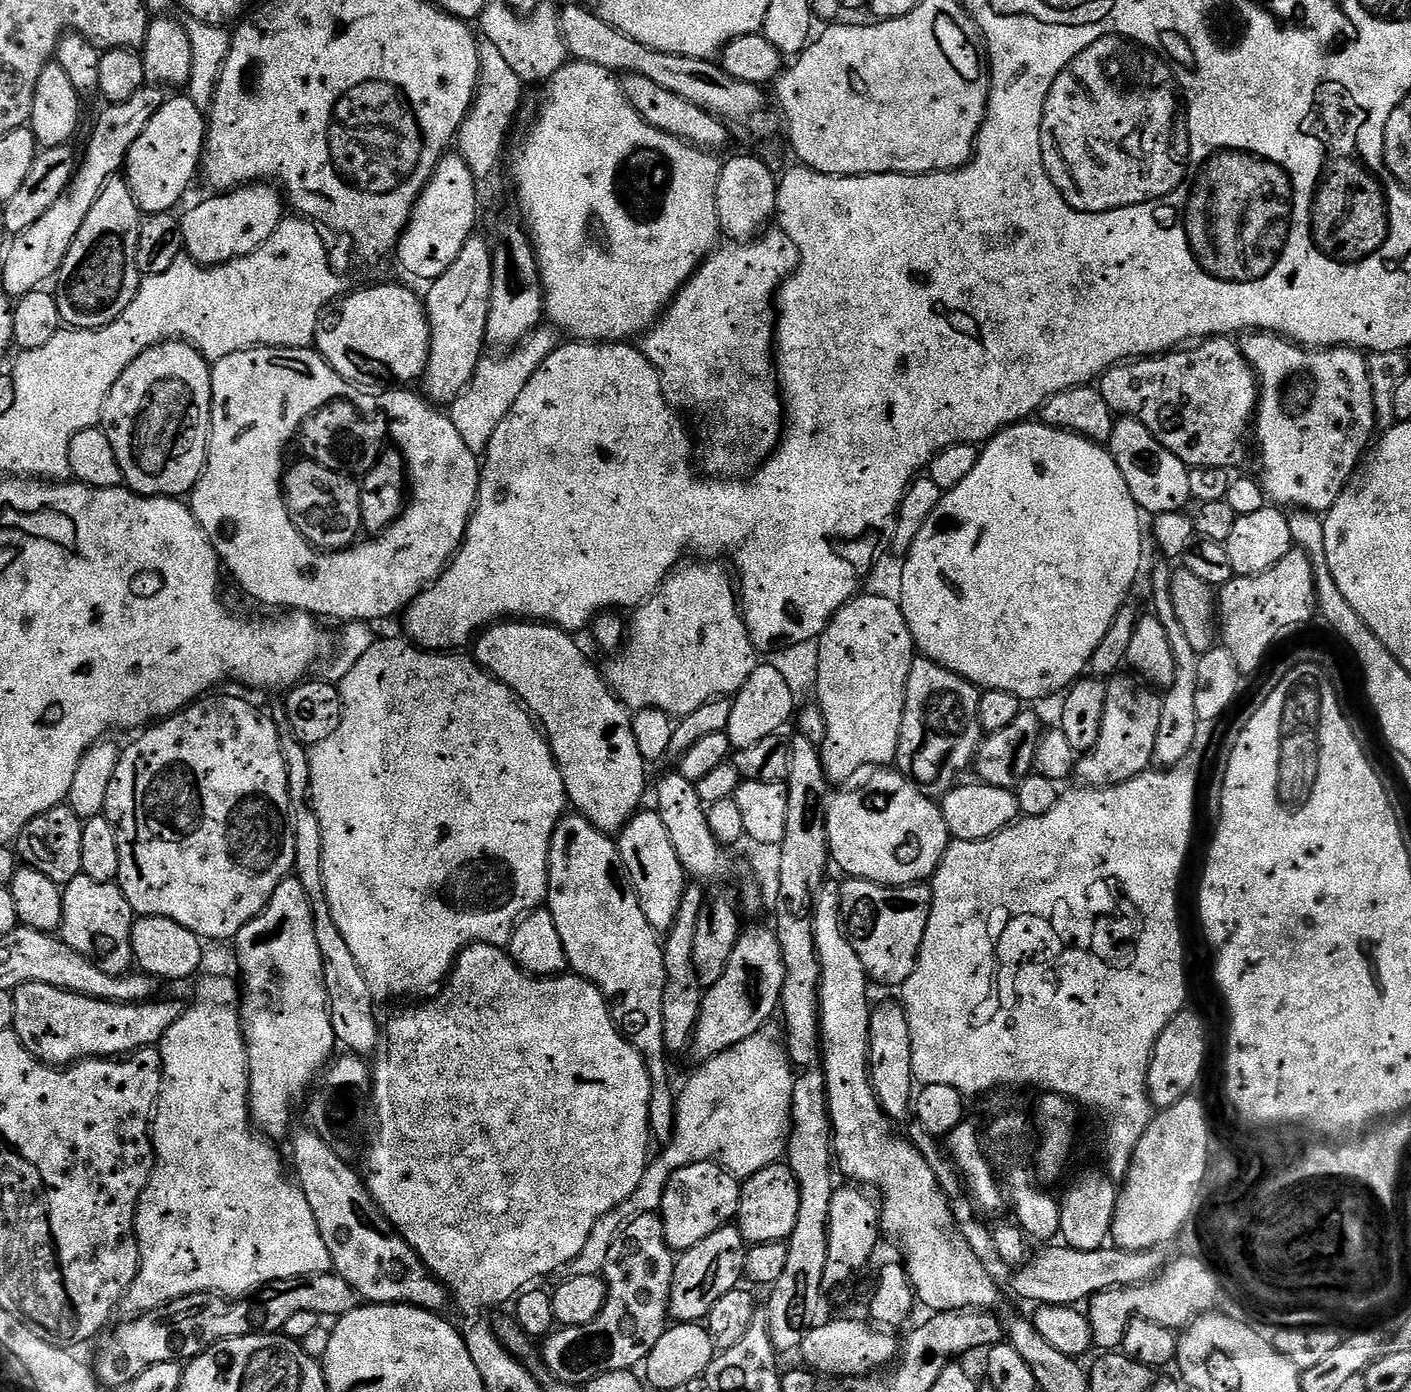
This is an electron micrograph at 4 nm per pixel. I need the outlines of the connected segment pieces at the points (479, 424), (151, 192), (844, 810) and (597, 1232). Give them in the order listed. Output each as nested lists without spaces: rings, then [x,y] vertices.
[[[539,328],[531,332],[508,353],[497,355],[500,356],[497,360],[481,359],[476,367],[476,373],[472,376],[472,381],[450,405],[454,426],[476,457],[483,457],[487,452],[490,438],[494,438],[494,430],[498,430],[502,418],[510,414],[514,402],[518,402],[518,394],[526,390],[526,382],[530,382],[534,370],[538,370],[540,363],[552,353],[557,344],[558,339],[556,340],[550,331]]]
[[[187,94],[165,99],[164,104],[150,118],[150,123],[138,142],[130,146],[126,165],[126,179],[141,213],[172,212],[175,204],[188,192],[192,179],[202,168],[206,116]]]
[[[876,770],[861,788],[840,792],[827,801],[824,817],[828,835],[828,855],[848,878],[886,884],[890,888],[903,888],[905,884],[927,881],[936,872],[940,859],[950,843],[946,818],[939,803],[923,793],[899,770]]]
[[[765,1026],[759,1032],[738,1042],[730,1050],[718,1054],[712,1060],[705,1060],[699,1065],[700,1069],[688,1080],[684,1089],[679,1089],[676,1101],[676,1128],[673,1130],[671,1143],[663,1149],[660,1157],[649,1163],[644,1181],[638,1186],[638,1190],[629,1200],[617,1206],[613,1212],[608,1212],[590,1230],[590,1238],[586,1246],[568,1264],[565,1264],[562,1272],[569,1276],[600,1276],[606,1266],[606,1258],[610,1258],[610,1246],[616,1241],[622,1229],[633,1216],[656,1214],[660,1210],[660,1200],[664,1196],[664,1188],[668,1185],[668,1179],[672,1173],[680,1168],[685,1168],[698,1162],[711,1162],[720,1164],[727,1172],[737,1178],[747,1178],[758,1174],[766,1166],[777,1163],[785,1155],[786,1137],[792,1123],[792,1082],[794,1079],[794,1065],[788,1058],[788,1049],[776,1037],[772,1026]]]

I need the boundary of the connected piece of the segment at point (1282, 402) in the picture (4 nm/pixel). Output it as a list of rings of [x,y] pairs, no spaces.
[[[1267,330],[1249,331],[1239,337],[1238,343],[1240,353],[1246,357],[1252,369],[1256,371],[1256,378],[1260,385],[1260,399],[1256,405],[1256,415],[1254,417],[1254,436],[1256,432],[1256,444],[1260,447],[1258,479],[1260,487],[1264,489],[1265,497],[1276,506],[1288,504],[1287,506],[1292,508],[1304,508],[1307,512],[1327,513],[1328,509],[1334,506],[1338,497],[1344,493],[1344,488],[1348,485],[1348,481],[1352,479],[1352,473],[1356,471],[1362,457],[1369,451],[1370,445],[1373,443],[1374,435],[1372,436],[1372,431],[1377,431],[1378,428],[1374,394],[1372,393],[1372,373],[1368,370],[1368,356],[1355,348],[1306,348]]]

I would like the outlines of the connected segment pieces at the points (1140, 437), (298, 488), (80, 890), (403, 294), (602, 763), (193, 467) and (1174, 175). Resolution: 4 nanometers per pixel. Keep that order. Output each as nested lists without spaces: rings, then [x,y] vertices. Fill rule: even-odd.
[[[1131,418],[1117,419],[1106,447],[1114,462],[1118,462],[1118,470],[1122,470],[1122,478],[1126,478],[1126,486],[1130,486],[1134,502],[1145,513],[1183,512],[1189,507],[1187,504],[1193,503],[1188,465],[1159,444],[1142,422]]]
[[[310,459],[292,465],[285,471],[284,501],[295,528],[320,551],[340,551],[359,536],[361,518],[360,484],[351,476],[328,469]]]
[[[78,875],[63,885],[64,922],[62,939],[88,960],[92,960],[100,969],[111,976],[125,975],[133,967],[132,925],[134,913],[130,902],[126,902],[119,883],[103,884],[94,882],[94,878]]]
[[[376,284],[373,288],[364,288],[361,292],[349,291],[347,294],[341,295],[339,299],[328,305],[323,312],[320,313],[320,321],[316,324],[316,338],[314,347],[320,353],[320,357],[334,369],[334,371],[342,377],[343,380],[348,380],[350,383],[357,386],[365,386],[364,384],[384,384],[380,386],[388,386],[393,380],[393,385],[408,386],[411,380],[419,381],[424,373],[428,371],[428,347],[430,346],[430,326],[428,325],[428,313],[426,304],[423,299],[420,300],[408,288],[403,288],[400,284]]]
[[[497,622],[484,629],[474,641],[474,659],[485,672],[501,680],[517,700],[532,713],[552,747],[552,756],[562,774],[569,805],[585,816],[600,832],[618,834],[641,811],[648,776],[632,729],[633,713],[615,696],[605,673],[588,661],[588,656],[563,628],[547,622]]]
[[[166,340],[162,344],[155,344],[150,350],[143,352],[137,360],[130,362],[118,382],[110,390],[104,400],[104,414],[102,417],[102,430],[110,438],[110,446],[114,446],[114,454],[118,457],[118,466],[122,466],[124,484],[140,496],[175,496],[184,498],[191,493],[204,473],[204,464],[208,460],[208,431],[212,429],[212,369],[209,361],[204,359],[196,348],[184,343],[182,340]]]
[[[1104,36],[1094,46],[1082,50],[1078,58],[1074,58],[1054,78],[1054,86],[1050,86],[1050,94],[1046,98],[1046,106],[1042,114],[1042,162],[1054,182],[1054,186],[1064,196],[1066,203],[1079,212],[1109,212],[1115,208],[1125,208],[1135,204],[1145,204],[1151,200],[1160,200],[1184,181],[1188,174],[1188,125],[1182,111],[1182,93],[1177,85],[1176,77],[1169,65],[1157,53],[1147,51],[1139,44],[1125,40],[1123,36]]]

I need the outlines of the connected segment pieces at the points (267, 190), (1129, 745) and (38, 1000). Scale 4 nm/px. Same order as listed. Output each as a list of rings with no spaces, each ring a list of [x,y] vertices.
[[[271,183],[245,184],[227,194],[212,194],[209,200],[190,209],[180,220],[184,252],[198,264],[225,264],[254,254],[254,250],[261,248],[285,219],[285,197]]]
[[[1116,674],[1107,681],[1106,710],[1098,742],[1076,761],[1079,783],[1094,788],[1109,788],[1149,771],[1154,760],[1154,741],[1158,739],[1156,704],[1161,697],[1135,675]]]
[[[23,984],[14,993],[14,1031],[38,1060],[49,1066],[71,1066],[93,1058],[124,1058],[141,1048],[159,1045],[160,1039],[182,1018],[185,1005],[172,1000],[153,999],[142,1004],[116,1004],[112,1000],[96,1000],[77,992],[67,992],[45,984]]]

